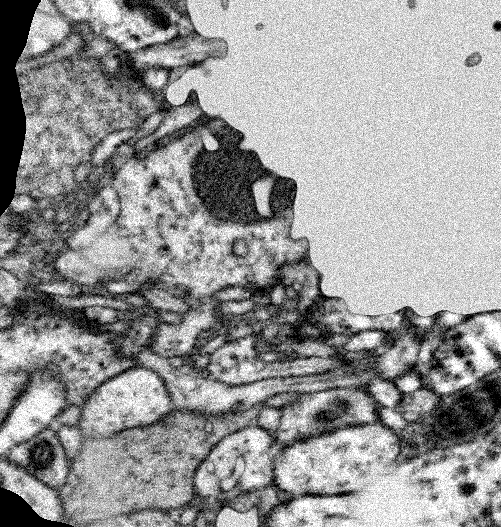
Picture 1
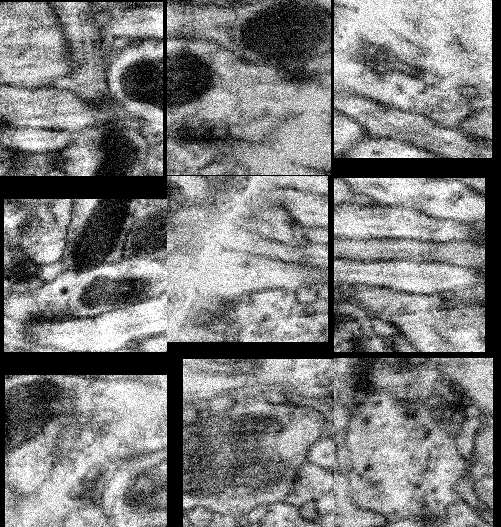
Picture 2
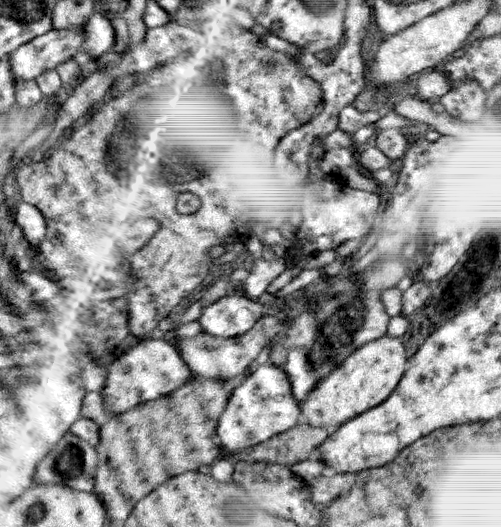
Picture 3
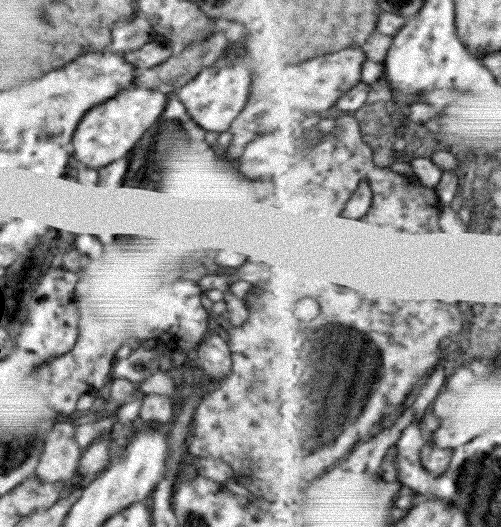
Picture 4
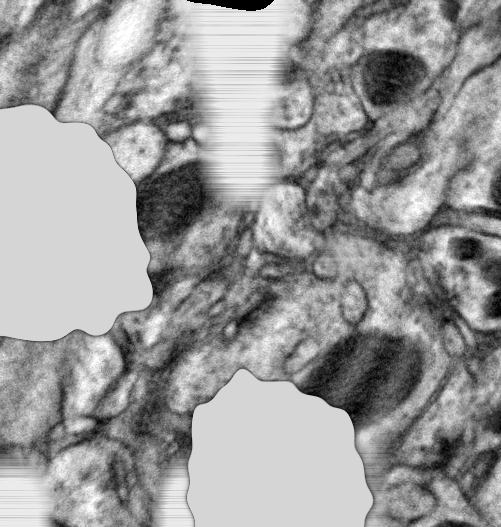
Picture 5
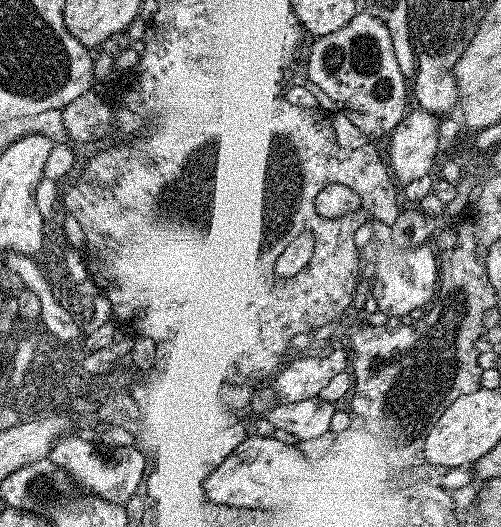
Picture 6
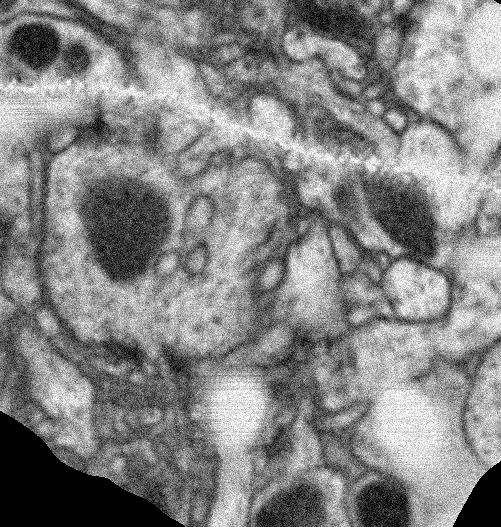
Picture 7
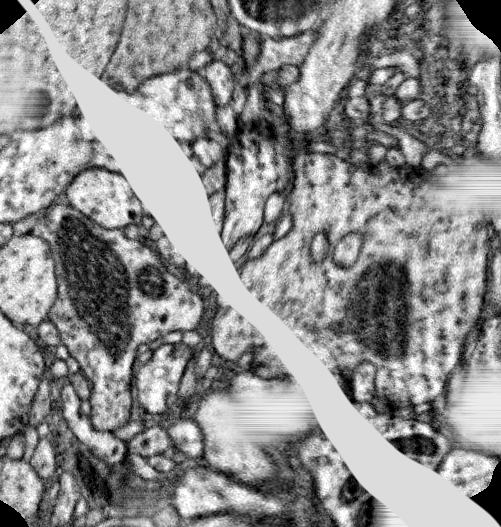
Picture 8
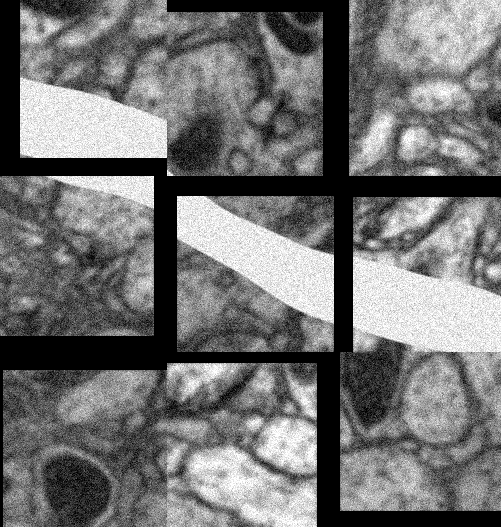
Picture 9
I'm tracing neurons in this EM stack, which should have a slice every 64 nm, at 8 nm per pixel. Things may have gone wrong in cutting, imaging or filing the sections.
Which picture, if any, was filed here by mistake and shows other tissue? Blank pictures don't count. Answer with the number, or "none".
2

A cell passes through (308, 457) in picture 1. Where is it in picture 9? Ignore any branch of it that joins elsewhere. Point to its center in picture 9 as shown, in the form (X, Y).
(438, 406)

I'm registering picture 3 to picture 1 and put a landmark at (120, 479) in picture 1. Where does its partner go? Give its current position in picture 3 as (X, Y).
(148, 453)

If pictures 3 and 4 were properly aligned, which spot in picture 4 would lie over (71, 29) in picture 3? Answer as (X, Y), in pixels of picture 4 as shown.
(432, 459)

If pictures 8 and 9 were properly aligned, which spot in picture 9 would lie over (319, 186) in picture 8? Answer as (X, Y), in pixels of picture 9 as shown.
(191, 319)

